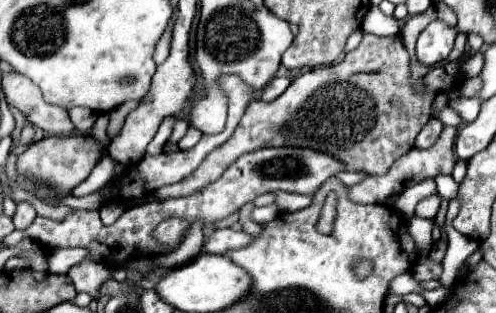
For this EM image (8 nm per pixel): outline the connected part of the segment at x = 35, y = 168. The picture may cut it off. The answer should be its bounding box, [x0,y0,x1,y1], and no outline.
[17,133,107,191]

